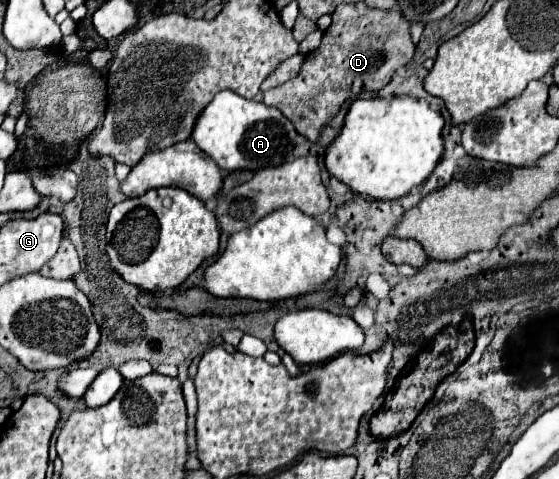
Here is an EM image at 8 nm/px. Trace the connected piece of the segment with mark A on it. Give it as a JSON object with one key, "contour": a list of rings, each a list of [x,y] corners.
{"contour":[[[227,90],[215,94],[213,102],[201,112],[191,140],[223,170],[255,172],[283,164],[287,160],[287,152],[291,152],[297,144],[297,130],[275,106],[267,106],[259,100],[247,100],[233,90]]]}

